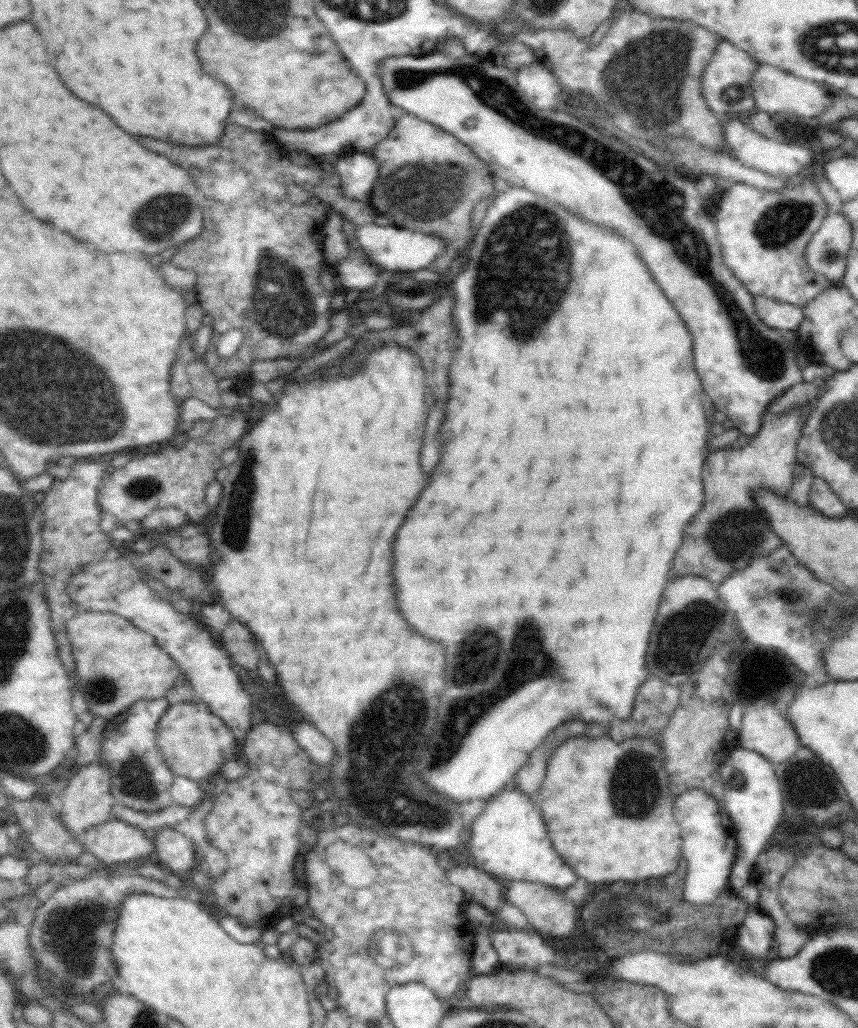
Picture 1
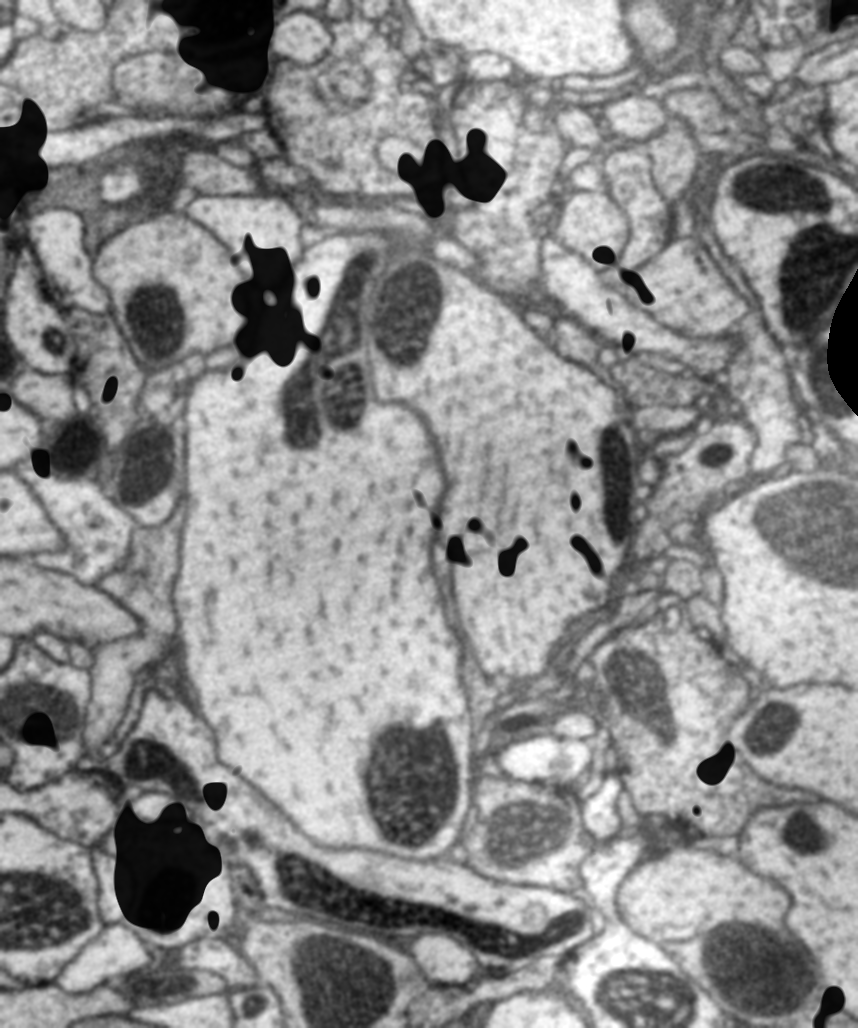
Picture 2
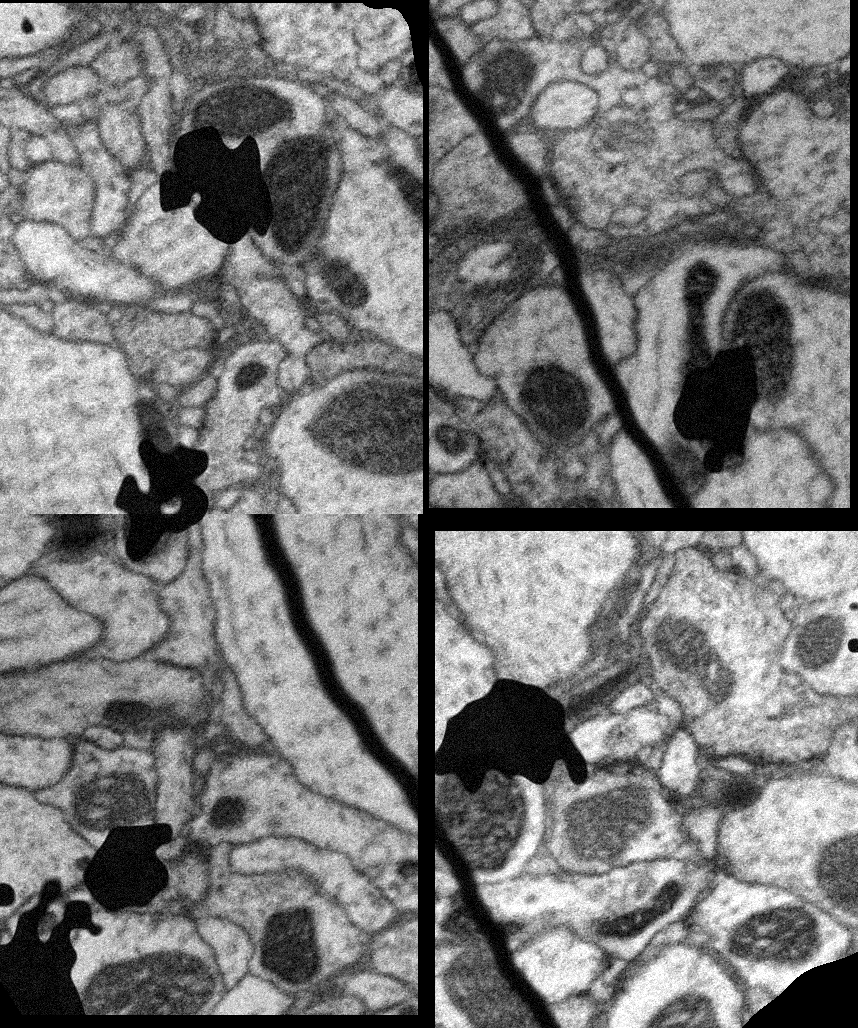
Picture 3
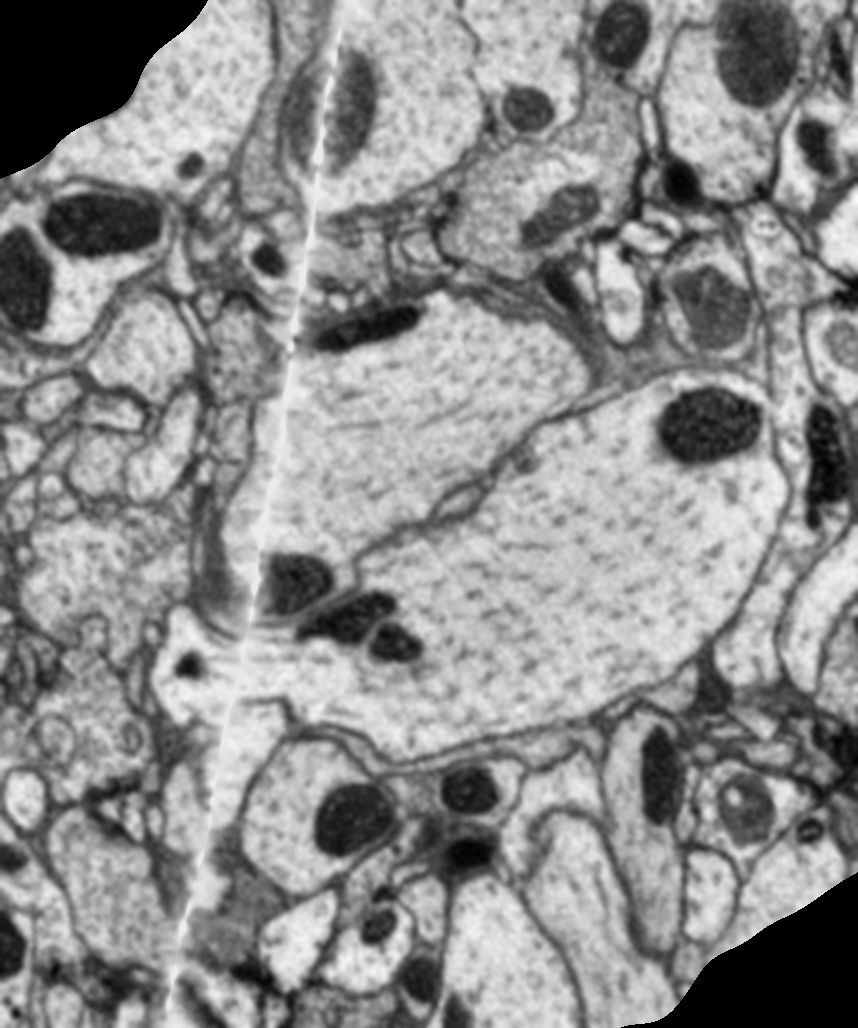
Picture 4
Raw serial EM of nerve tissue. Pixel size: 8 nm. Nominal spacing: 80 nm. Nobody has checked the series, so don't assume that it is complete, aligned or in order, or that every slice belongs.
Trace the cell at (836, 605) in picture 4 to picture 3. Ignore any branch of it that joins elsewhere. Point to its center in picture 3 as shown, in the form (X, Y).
(332, 875)

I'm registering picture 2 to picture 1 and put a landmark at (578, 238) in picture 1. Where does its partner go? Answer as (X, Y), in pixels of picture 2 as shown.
(364, 821)

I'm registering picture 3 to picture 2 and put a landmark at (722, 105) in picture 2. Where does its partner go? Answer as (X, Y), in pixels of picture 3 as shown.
(152, 42)

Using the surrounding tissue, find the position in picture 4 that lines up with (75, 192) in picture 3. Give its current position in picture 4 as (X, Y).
(97, 445)

